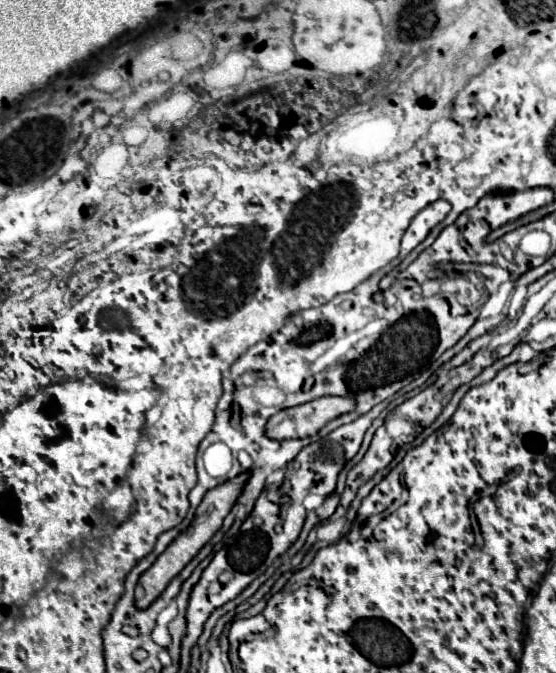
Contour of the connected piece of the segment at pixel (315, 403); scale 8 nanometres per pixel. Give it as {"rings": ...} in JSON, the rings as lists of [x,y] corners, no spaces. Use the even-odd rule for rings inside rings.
{"rings":[[[321,396],[301,406],[285,408],[285,414],[275,414],[267,422],[267,436],[275,440],[287,438],[307,438],[317,436],[317,432],[333,418],[347,414],[355,408],[353,398],[343,396]]]}

